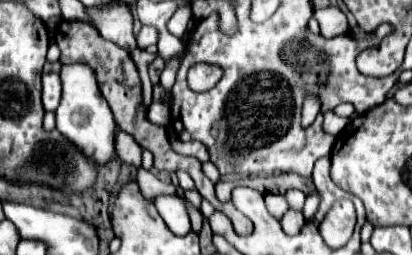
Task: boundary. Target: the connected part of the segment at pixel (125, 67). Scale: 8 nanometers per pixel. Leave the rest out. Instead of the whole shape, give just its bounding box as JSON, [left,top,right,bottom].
[55,21,253,235]

